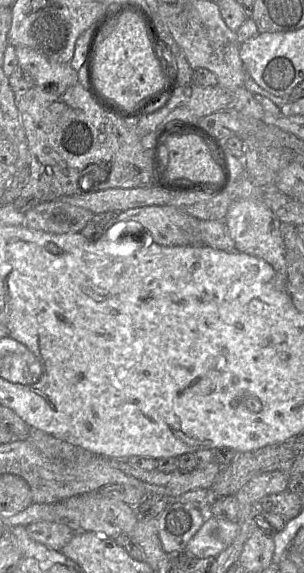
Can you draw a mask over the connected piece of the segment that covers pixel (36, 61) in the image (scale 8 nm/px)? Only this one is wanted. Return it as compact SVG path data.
M16 46L18 65L28 71L35 84L39 86L56 86L56 93L64 93L67 88L78 83L78 71L70 63L56 63L29 47Z

